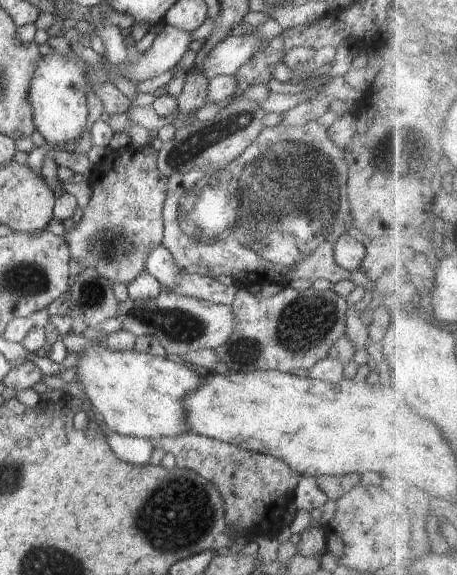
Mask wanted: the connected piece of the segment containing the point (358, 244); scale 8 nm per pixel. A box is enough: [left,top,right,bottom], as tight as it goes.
[333,232,367,271]

